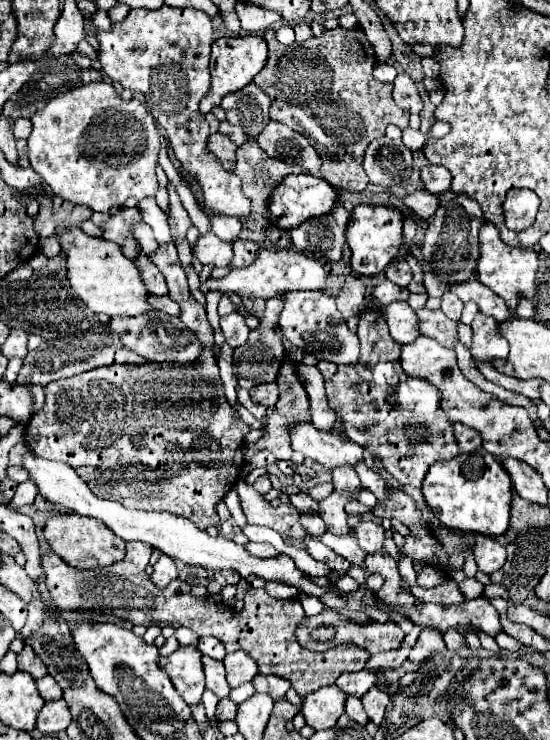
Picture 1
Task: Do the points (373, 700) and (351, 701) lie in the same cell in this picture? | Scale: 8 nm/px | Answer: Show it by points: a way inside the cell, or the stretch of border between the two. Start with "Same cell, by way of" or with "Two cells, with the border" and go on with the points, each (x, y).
Two cells, with the border (361, 698), (362, 705), (364, 706), (365, 712), (368, 714), (369, 720)

